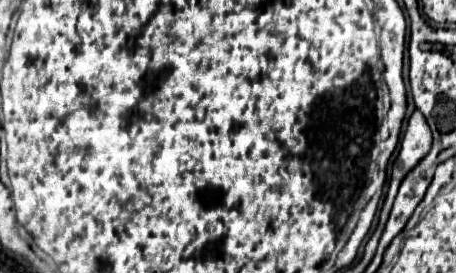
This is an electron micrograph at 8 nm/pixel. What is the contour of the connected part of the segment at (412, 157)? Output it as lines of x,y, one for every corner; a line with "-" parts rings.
414,110
414,114
408,120
408,128
404,132
400,152
392,164
392,182
390,182
390,192
396,190
402,182
402,178
428,154
432,144
432,134
426,124
424,114

